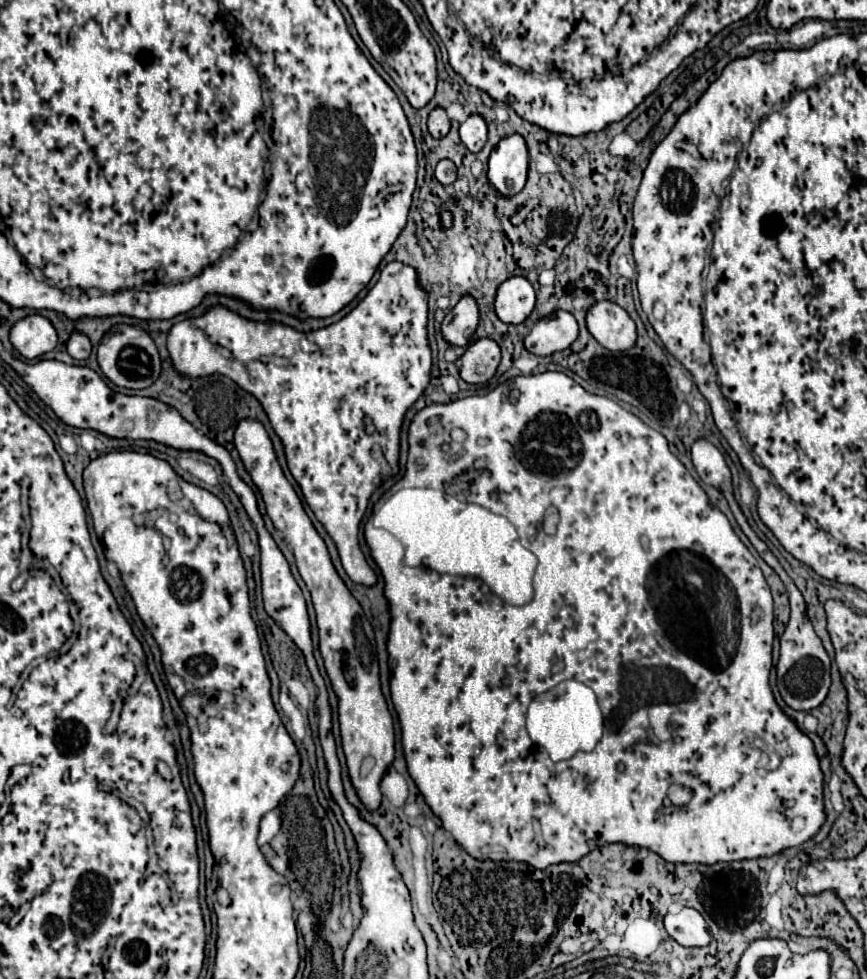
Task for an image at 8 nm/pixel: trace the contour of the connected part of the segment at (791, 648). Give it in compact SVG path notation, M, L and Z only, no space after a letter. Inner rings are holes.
M770 550L762 555L763 560L779 575L789 592L790 618L783 636L781 636L781 658L777 664L777 686L779 686L779 694L781 698L795 710L813 710L817 708L831 686L831 660L821 644L821 638L815 634L807 612L805 612L805 602L801 592L797 590L797 586L790 576L785 572L778 559Z

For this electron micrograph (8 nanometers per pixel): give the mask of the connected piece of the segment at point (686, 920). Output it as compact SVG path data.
M681 908L677 914L665 916L665 930L681 946L707 946L711 934L705 918L695 908Z

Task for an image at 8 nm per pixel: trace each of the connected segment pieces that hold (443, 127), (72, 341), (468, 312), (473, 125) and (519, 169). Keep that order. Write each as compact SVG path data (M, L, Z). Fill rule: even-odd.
M435 108L435 110L431 110L427 124L429 124L429 132L431 132L433 138L443 138L443 136L447 136L447 132L449 132L449 128L451 128L451 122L449 122L449 118L447 118L445 108Z
M71 332L69 342L67 342L67 352L75 360L87 360L91 354L91 342L83 332Z
M463 296L457 306L445 316L441 332L449 344L467 346L479 324L479 308L473 296Z
M471 114L461 126L459 126L461 142L471 150L479 152L487 142L487 124L479 114Z
M521 134L503 138L489 156L489 182L503 196L515 196L523 190L529 168L529 152Z

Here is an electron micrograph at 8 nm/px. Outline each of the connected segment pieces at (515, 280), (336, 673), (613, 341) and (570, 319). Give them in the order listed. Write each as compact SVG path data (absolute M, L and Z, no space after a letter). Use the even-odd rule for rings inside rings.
M511 276L497 288L495 312L507 324L521 324L535 308L537 292L523 276Z
M247 418L237 424L235 432L237 432L235 448L237 448L245 468L249 470L253 482L257 484L257 488L263 494L269 518L273 520L275 528L285 534L289 546L295 554L299 574L311 592L313 606L317 612L317 624L319 624L319 650L321 650L321 656L325 662L325 670L329 674L329 680L339 696L339 724L341 724L343 752L347 758L349 776L351 776L353 786L357 788L361 802L369 810L375 810L381 804L379 782L381 782L385 770L393 762L393 718L389 714L387 702L381 692L375 648L371 648L369 668L365 668L361 664L361 660L355 652L353 622L355 622L355 614L361 614L361 606L355 600L355 596L349 592L345 582L339 578L339 574L329 558L323 538L315 530L307 512L303 510L303 504L301 504L299 496L295 494L291 482L285 478L285 474L277 462L273 442L271 442L267 430L263 428L263 424ZM367 756L373 756L375 764L367 776L361 776L361 762Z
M603 300L589 308L587 328L607 350L629 350L635 346L637 330L631 316L615 302Z
M559 310L559 316L541 318L525 338L525 348L535 356L549 356L569 348L579 336L579 326L573 314Z

